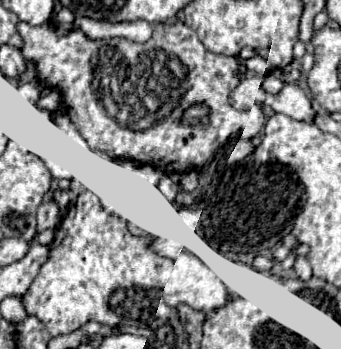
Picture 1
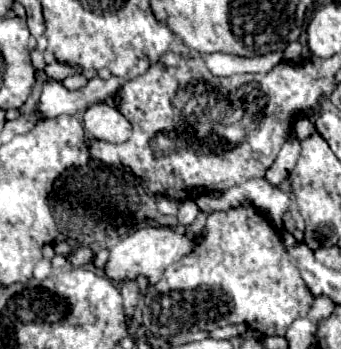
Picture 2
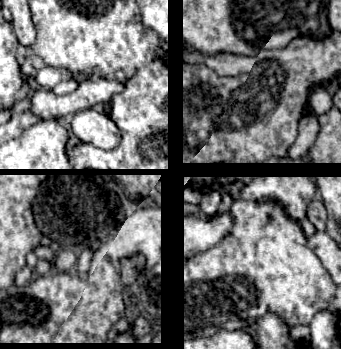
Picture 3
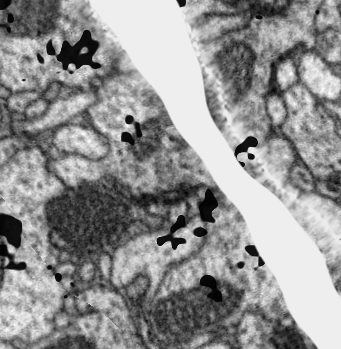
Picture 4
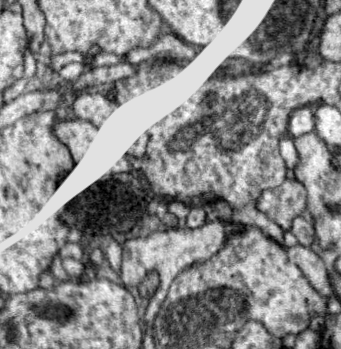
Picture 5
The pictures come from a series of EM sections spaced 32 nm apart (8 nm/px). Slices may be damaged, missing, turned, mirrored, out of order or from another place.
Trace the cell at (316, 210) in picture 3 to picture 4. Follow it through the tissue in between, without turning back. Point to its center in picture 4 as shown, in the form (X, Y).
(302, 175)

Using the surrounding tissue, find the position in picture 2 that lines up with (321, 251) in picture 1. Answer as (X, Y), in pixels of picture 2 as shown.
(26, 252)

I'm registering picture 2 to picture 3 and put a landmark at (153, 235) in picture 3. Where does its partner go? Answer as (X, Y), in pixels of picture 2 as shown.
(155, 254)

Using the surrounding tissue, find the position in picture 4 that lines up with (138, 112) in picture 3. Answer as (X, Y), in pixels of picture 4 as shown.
(116, 117)

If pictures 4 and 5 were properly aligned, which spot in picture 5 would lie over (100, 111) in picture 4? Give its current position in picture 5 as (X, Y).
(126, 86)

